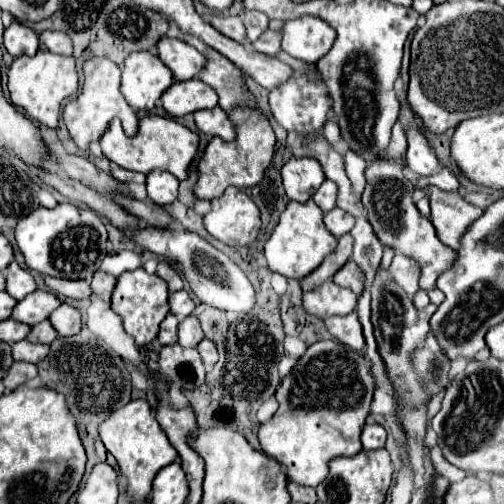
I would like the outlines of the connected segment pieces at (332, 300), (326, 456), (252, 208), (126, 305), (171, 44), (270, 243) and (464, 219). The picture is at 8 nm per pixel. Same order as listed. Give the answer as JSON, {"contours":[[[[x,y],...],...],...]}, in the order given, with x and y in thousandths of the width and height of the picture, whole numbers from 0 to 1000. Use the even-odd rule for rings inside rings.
{"contours":[[[[657,556],[641,560],[625,575],[601,579],[601,611],[637,635],[665,623],[685,627],[704,615],[704,603],[708,603],[708,583],[692,579],[692,571],[661,563]]],[[[665,675],[617,683],[550,774],[550,817],[514,845],[518,897],[554,913],[569,929],[569,948],[589,964],[629,968],[649,944],[653,913],[716,893],[712,865],[740,774],[732,718],[716,702]]],[[[454,369],[442,389],[419,397],[419,417],[403,429],[411,460],[450,488],[498,484],[518,448],[514,413],[474,373]]],[[[284,532],[244,540],[232,552],[232,563],[228,563],[220,611],[244,631],[244,651],[268,675],[268,683],[272,687],[288,687],[312,667],[315,643],[335,619],[335,607],[331,607],[331,563],[315,548],[292,544]]],[[[319,75],[312,83],[315,115],[335,131],[347,159],[379,159],[407,135],[407,111],[355,75]]],[[[609,397],[601,405],[573,401],[554,433],[554,444],[546,448],[534,476],[526,480],[526,512],[538,540],[554,540],[565,552],[597,556],[621,532],[629,532],[629,524],[637,524],[637,516],[653,500],[661,500],[665,488],[669,488],[669,472],[645,452],[641,421],[637,413],[629,413],[621,397]]],[[[843,369],[839,385],[855,401],[855,440],[867,456],[867,472],[895,492],[907,492],[911,468],[942,440],[958,417],[931,405],[911,381],[883,381],[867,369]]]]}

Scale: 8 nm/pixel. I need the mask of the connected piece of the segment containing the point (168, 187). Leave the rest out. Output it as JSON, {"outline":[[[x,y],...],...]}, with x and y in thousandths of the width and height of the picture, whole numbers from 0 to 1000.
{"outline":[[[304,337],[292,345],[292,389],[315,405],[315,409],[331,409],[351,393],[351,373],[355,373],[355,357],[323,337]]]}

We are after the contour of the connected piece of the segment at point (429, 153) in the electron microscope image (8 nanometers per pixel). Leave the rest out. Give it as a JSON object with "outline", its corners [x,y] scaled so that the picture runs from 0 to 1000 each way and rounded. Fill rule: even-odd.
{"outline":[[[815,258],[808,262],[808,282],[812,282],[804,302],[808,329],[835,349],[855,349],[871,333],[871,317],[855,290],[847,286],[843,270],[831,258]]]}

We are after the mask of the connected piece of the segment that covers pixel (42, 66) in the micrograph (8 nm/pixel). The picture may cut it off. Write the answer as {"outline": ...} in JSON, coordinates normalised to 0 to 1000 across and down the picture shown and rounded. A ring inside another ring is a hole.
{"outline":[[[81,99],[69,111],[30,115],[30,123],[18,135],[18,167],[14,171],[22,183],[22,202],[34,214],[46,214],[62,238],[69,238],[93,254],[113,254],[117,234],[121,234],[121,202],[133,190],[149,187],[157,175],[149,115],[145,111],[113,111],[113,107],[81,103]]]}

